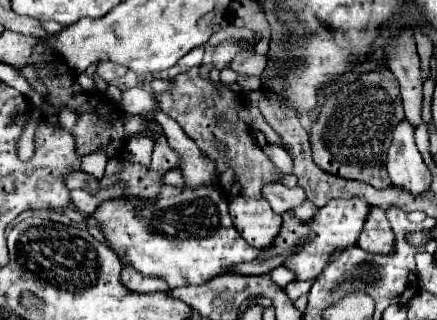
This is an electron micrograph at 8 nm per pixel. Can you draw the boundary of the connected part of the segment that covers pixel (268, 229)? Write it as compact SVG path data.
M236 196L230 200L230 216L238 234L254 248L266 248L278 234L282 218L264 198Z

